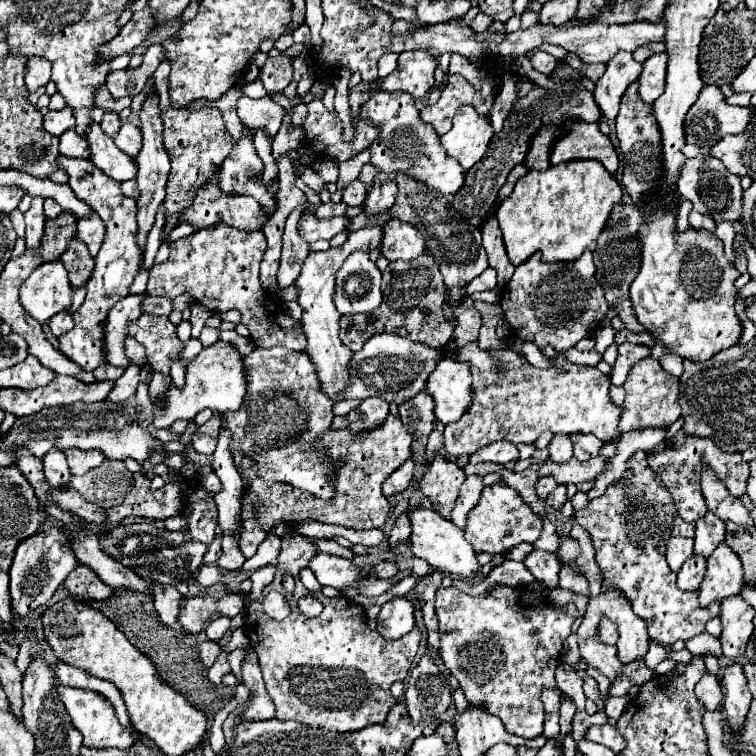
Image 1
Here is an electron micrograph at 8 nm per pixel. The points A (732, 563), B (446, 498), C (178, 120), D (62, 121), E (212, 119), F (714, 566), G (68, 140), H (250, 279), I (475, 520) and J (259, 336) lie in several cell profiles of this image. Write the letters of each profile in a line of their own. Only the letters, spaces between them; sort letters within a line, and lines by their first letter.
A F
B
C E
D
G
H J
I

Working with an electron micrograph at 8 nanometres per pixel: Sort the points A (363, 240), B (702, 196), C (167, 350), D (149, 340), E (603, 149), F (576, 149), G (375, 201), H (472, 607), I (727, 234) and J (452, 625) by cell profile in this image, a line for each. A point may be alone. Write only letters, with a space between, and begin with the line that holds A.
A
B
C D
E F
G
H J
I

